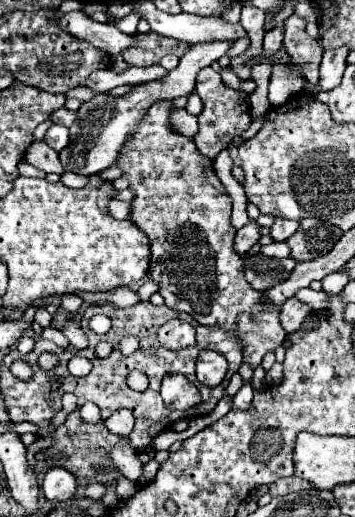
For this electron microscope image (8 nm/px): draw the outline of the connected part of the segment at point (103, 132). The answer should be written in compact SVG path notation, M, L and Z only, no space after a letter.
M232 39L224 41L210 41L210 43L194 43L188 47L188 51L182 55L180 65L170 71L164 79L156 79L150 83L142 83L132 87L126 95L122 97L112 97L112 95L98 95L78 109L78 119L70 127L72 143L60 151L60 163L66 171L74 173L100 173L106 167L116 163L116 155L120 153L120 147L124 145L124 139L134 131L140 115L156 103L156 101L166 101L170 97L180 97L180 95L190 95L194 91L194 79L198 75L198 69L204 69L212 65L212 61L220 59L222 55L228 53L232 47Z

